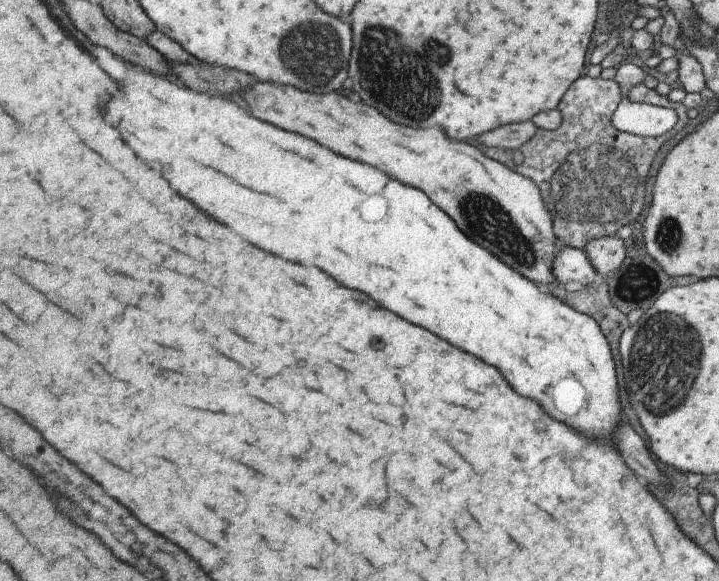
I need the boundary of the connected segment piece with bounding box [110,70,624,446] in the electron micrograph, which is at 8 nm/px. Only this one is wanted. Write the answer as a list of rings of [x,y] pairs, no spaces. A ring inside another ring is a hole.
[[[132,70],[130,80],[122,82],[122,96],[114,98],[114,102],[110,104],[110,118],[114,118],[114,126],[122,126],[122,132],[126,134],[128,142],[136,146],[136,150],[146,158],[146,162],[150,162],[150,166],[154,166],[156,170],[162,170],[162,174],[166,174],[166,178],[170,178],[170,182],[174,182],[174,186],[178,186],[178,190],[182,194],[186,194],[188,198],[194,198],[200,206],[204,206],[204,210],[210,210],[210,214],[214,214],[214,218],[222,218],[222,222],[230,222],[230,226],[234,226],[234,230],[238,230],[238,234],[246,234],[246,238],[250,238],[250,242],[258,242],[258,246],[266,246],[266,250],[274,250],[276,254],[282,254],[284,258],[294,258],[296,262],[306,262],[310,266],[318,266],[318,268],[334,274],[334,278],[338,278],[338,282],[342,282],[350,288],[362,290],[362,292],[370,294],[372,298],[378,298],[378,302],[382,302],[382,306],[390,306],[390,310],[394,310],[396,314],[402,314],[404,318],[410,318],[410,322],[418,322],[420,326],[426,326],[426,328],[434,330],[436,334],[442,334],[442,338],[446,338],[448,342],[454,342],[454,346],[490,362],[492,366],[502,368],[502,374],[506,374],[508,382],[518,390],[518,394],[532,398],[536,402],[542,402],[544,410],[548,410],[556,420],[566,422],[566,426],[570,426],[574,430],[580,430],[582,434],[586,434],[586,438],[592,438],[594,442],[604,440],[614,446],[614,442],[616,442],[614,430],[624,420],[624,410],[622,410],[620,394],[618,394],[616,368],[614,368],[616,364],[612,360],[610,344],[608,344],[606,336],[602,334],[598,322],[594,318],[574,310],[562,298],[542,292],[541,286],[534,280],[516,272],[514,268],[504,264],[498,256],[494,256],[490,250],[486,250],[482,244],[474,242],[426,192],[406,186],[400,180],[394,180],[388,174],[384,174],[368,164],[344,158],[310,138],[286,132],[270,122],[258,120],[256,116],[248,114],[242,106],[238,106],[230,98],[200,94],[190,88],[182,88],[180,84],[176,84],[168,78],[154,76],[148,72],[140,74],[136,70]]]

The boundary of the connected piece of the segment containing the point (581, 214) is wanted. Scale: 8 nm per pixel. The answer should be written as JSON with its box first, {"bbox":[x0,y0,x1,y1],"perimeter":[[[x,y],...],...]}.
{"bbox":[488,76,690,249],"perimeter":[[[582,76],[582,79],[578,80],[566,94],[559,108],[564,114],[562,128],[554,131],[540,129],[537,136],[520,149],[525,156],[522,164],[516,164],[516,149],[488,147],[489,158],[506,164],[510,169],[528,176],[537,182],[538,186],[541,186],[546,204],[554,215],[556,236],[562,240],[562,244],[566,242],[566,247],[585,249],[596,238],[614,236],[618,230],[628,225],[628,222],[632,224],[642,210],[646,210],[646,178],[650,178],[650,167],[654,166],[654,157],[661,147],[674,138],[690,120],[688,110],[681,103],[671,102],[667,97],[660,96],[655,89],[646,88],[641,83],[626,94],[629,102],[672,108],[678,114],[678,122],[672,130],[658,137],[640,137],[638,134],[629,134],[617,130],[611,122],[622,98],[624,96],[616,80]]]}

